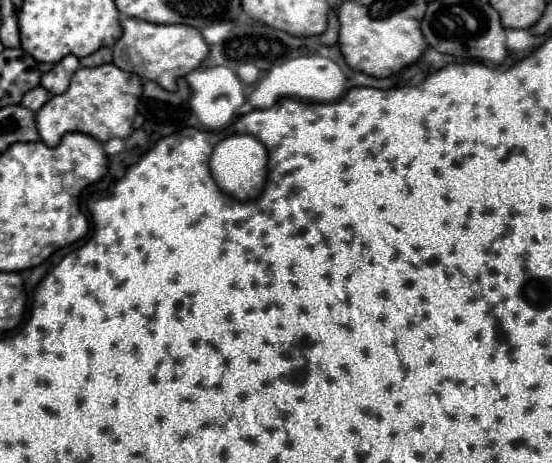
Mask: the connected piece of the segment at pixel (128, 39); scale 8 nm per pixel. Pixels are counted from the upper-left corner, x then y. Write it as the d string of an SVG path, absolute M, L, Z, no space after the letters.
M125 17L121 21L123 35L113 45L113 63L123 71L133 71L135 75L159 83L167 91L175 91L175 79L197 69L201 61L209 55L209 45L205 43L201 31L189 25L155 25L141 19Z

